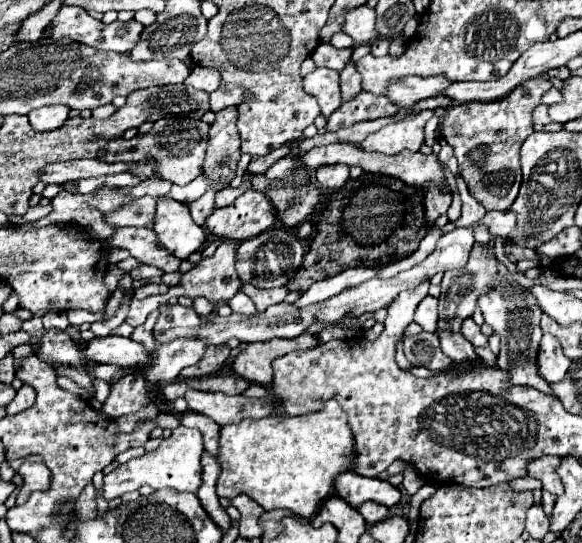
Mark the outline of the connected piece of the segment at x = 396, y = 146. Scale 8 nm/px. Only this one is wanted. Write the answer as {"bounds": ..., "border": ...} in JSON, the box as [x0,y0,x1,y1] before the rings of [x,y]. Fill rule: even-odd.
{"bounds":[361,111,433,155],"border":[[[421,111],[413,119],[403,119],[403,121],[385,125],[383,129],[363,139],[361,147],[365,151],[379,151],[385,155],[397,155],[403,149],[419,151],[421,145],[425,143],[423,127],[431,115],[433,111]]]}

